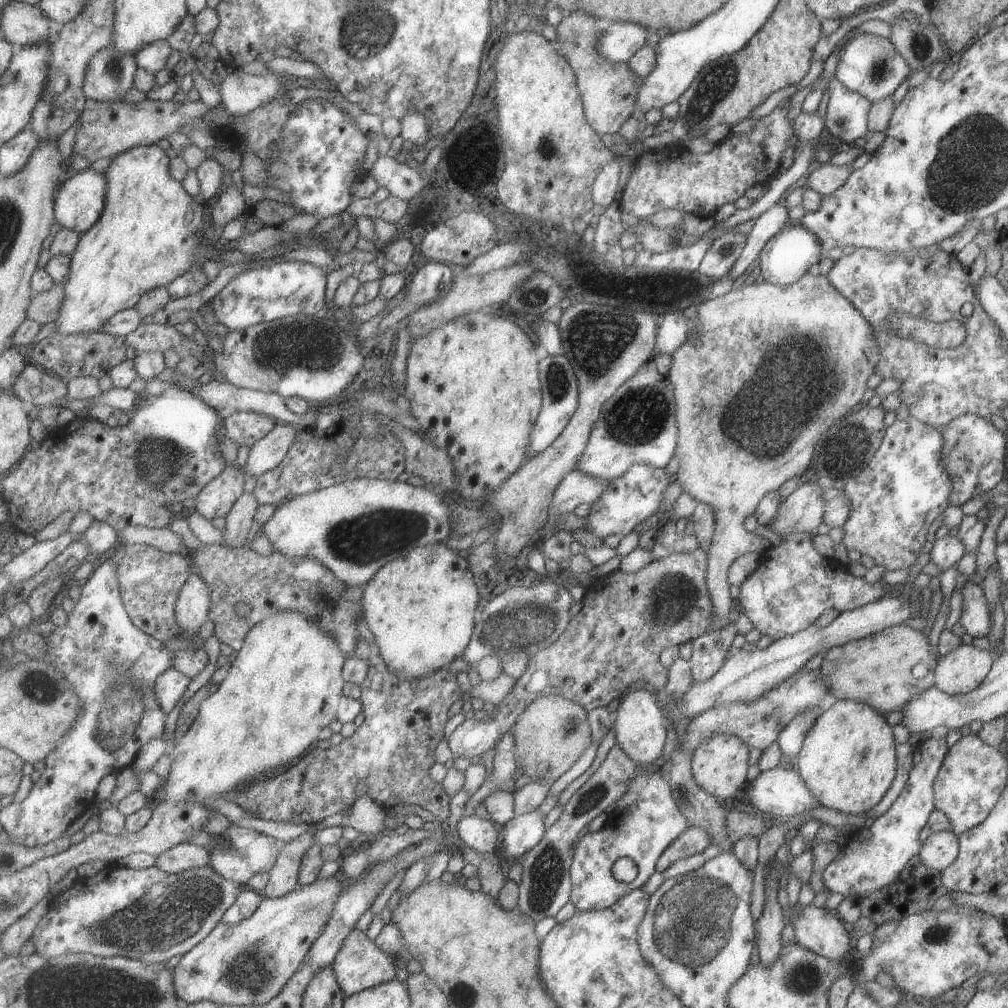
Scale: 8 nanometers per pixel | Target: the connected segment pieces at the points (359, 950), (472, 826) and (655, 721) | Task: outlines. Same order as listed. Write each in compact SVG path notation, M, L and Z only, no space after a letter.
M357 926L349 933L347 939L341 947L340 954L332 964L333 970L336 972L337 980L340 982L341 988L347 997L356 995L361 991L376 987L380 984L391 982L395 979L395 964L392 960L393 955L385 952L369 935L357 928Z
M477 814L463 817L458 824L462 842L480 853L496 852L500 826L492 819L484 819Z
M632 687L627 690L622 701L616 707L612 715L612 729L614 732L614 742L621 747L621 750L627 754L637 765L653 766L659 765L662 757L661 750L665 744L665 718L659 709L655 693L643 689Z

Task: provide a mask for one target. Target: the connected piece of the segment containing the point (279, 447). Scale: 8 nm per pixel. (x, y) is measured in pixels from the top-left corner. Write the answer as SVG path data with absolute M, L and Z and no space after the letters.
M279 422L279 425L264 439L250 448L244 474L248 473L258 478L266 472L279 468L295 442L297 429L297 426L282 426Z

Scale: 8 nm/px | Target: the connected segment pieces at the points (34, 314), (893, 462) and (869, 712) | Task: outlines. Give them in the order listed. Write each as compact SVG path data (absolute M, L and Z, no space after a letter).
M56 283L49 292L35 293L32 305L28 310L28 318L36 320L42 325L57 321L66 299L65 296L65 285L59 283Z
M913 417L896 420L885 428L883 438L869 464L855 478L845 481L841 490L850 501L849 514L840 526L841 543L847 549L857 550L861 555L867 554L875 565L883 566L884 570L908 569L917 560L931 522L948 506L951 483L943 466L943 457L940 456L941 447L939 430Z
M839 699L814 720L797 752L795 769L820 806L861 814L881 800L895 778L895 740L883 712L865 703Z

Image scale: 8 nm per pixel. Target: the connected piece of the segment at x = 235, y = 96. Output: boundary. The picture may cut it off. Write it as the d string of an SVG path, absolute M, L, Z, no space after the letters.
M237 71L221 82L222 104L233 115L246 115L269 104L275 97L288 91L276 73L268 75L243 74Z

